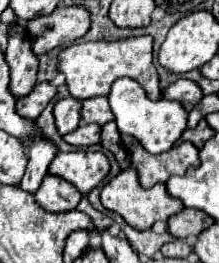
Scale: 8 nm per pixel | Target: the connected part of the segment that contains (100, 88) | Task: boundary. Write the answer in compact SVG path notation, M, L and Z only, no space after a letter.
M128 38L118 42L80 42L64 48L58 56L58 70L66 76L66 88L76 100L86 100L94 96L106 96L114 80L132 78L136 80L150 100L162 98L158 88L158 74L152 64L152 38Z

